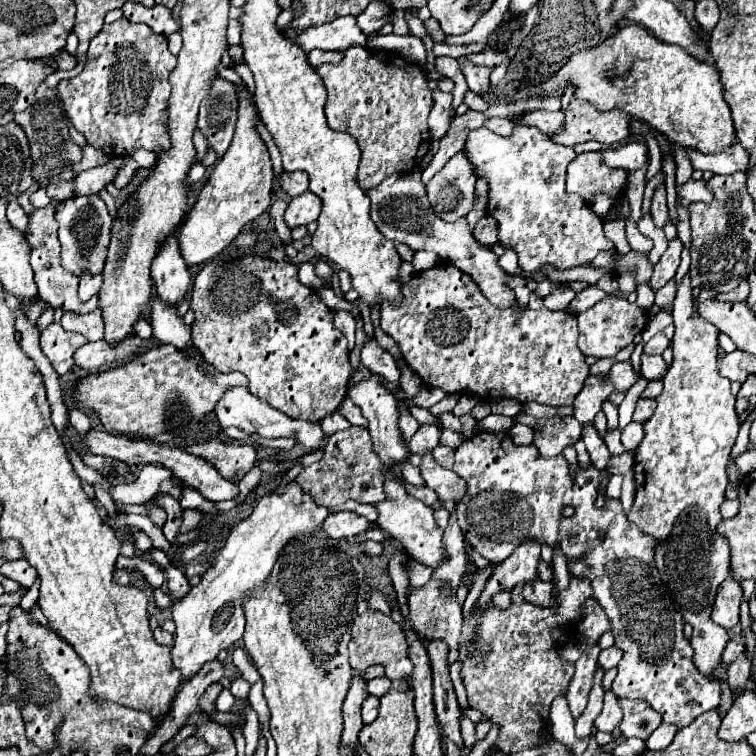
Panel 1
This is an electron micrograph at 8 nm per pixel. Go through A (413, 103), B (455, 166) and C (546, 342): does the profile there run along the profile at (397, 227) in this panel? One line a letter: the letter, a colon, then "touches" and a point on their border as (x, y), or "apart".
A: touches (391, 175)
B: touches (435, 212)
C: touches (477, 285)

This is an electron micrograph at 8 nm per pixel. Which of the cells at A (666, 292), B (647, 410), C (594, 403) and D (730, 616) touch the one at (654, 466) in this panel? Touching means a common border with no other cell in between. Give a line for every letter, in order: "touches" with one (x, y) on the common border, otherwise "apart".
A: touches (675, 294)
B: touches (653, 413)
C: apart
D: touches (713, 607)

